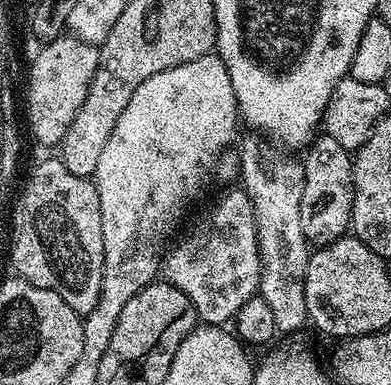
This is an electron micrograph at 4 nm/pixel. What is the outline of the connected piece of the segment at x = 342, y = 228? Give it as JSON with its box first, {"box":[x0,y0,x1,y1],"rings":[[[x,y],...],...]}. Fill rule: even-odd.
{"box":[299,135,354,247],"rings":[[[321,135],[308,146],[309,154],[303,157],[305,178],[303,199],[299,203],[299,223],[303,223],[303,235],[313,247],[324,247],[335,243],[350,232],[353,223],[353,163],[354,154],[342,147],[334,137]]]}

